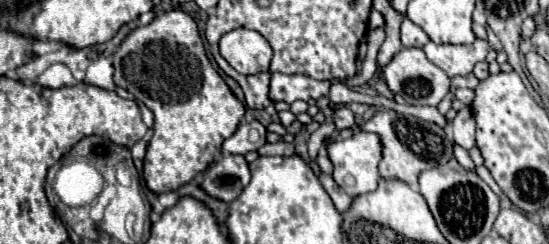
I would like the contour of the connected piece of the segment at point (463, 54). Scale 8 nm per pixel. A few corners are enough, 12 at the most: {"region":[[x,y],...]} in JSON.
{"region":[[428,42],[422,50],[448,76],[470,74],[490,46]]}

